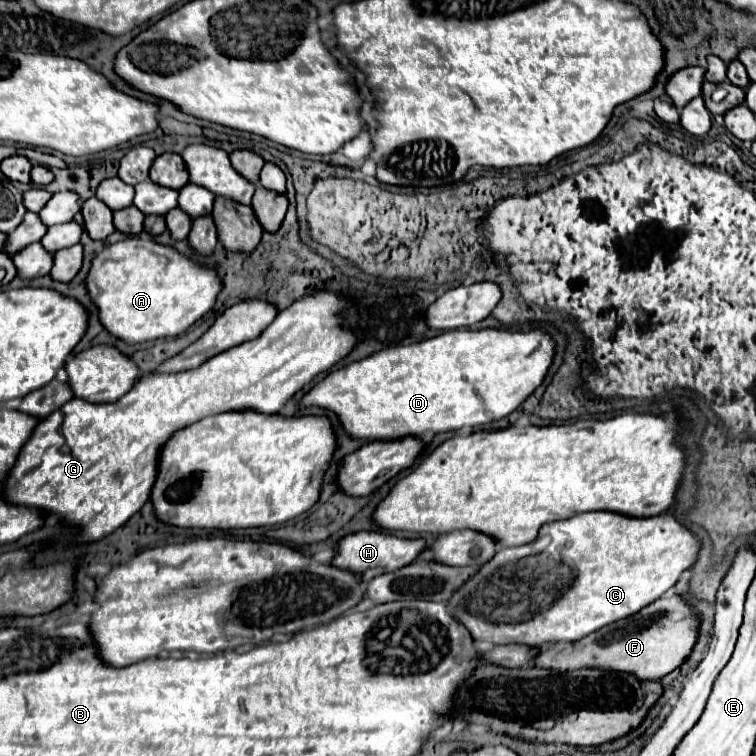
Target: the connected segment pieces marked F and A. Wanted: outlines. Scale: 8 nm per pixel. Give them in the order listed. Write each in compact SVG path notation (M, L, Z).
M665 594L637 614L617 620L585 636L583 640L549 644L533 658L533 666L557 672L577 668L601 668L613 672L629 672L635 674L639 680L653 682L673 672L683 662L683 658L691 654L697 640L697 624L697 614L687 606L681 596Z
M129 236L117 244L107 246L99 252L89 268L85 278L85 288L91 302L97 306L101 326L115 338L127 344L141 344L147 340L177 336L185 332L193 322L197 322L209 308L213 308L217 294L221 292L221 280L213 270L207 270L187 258L183 258L177 250L169 246L161 246L149 238Z

